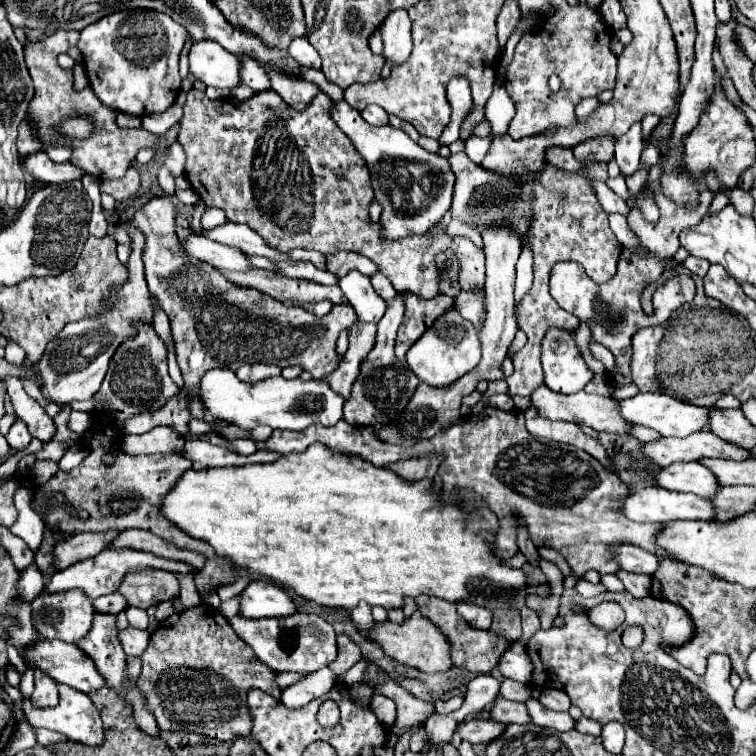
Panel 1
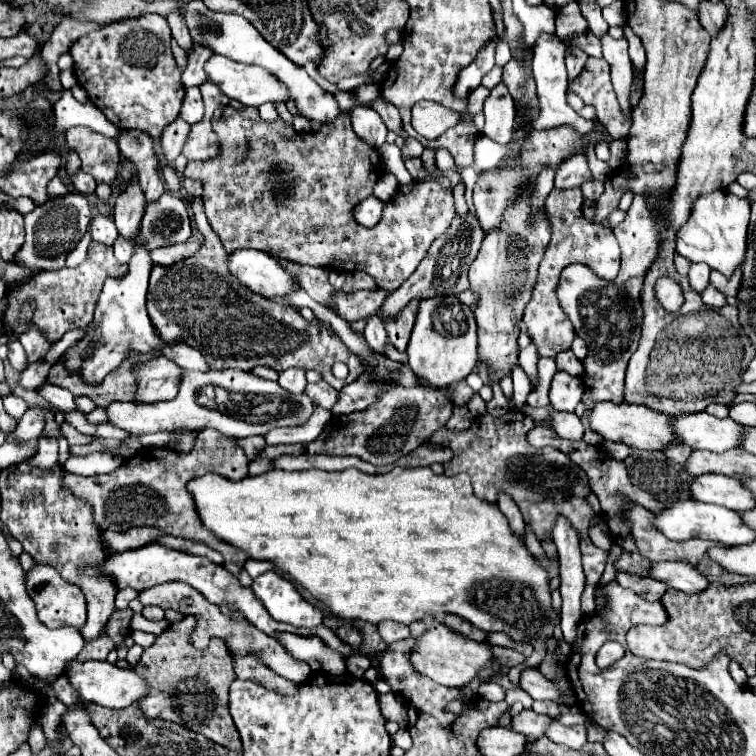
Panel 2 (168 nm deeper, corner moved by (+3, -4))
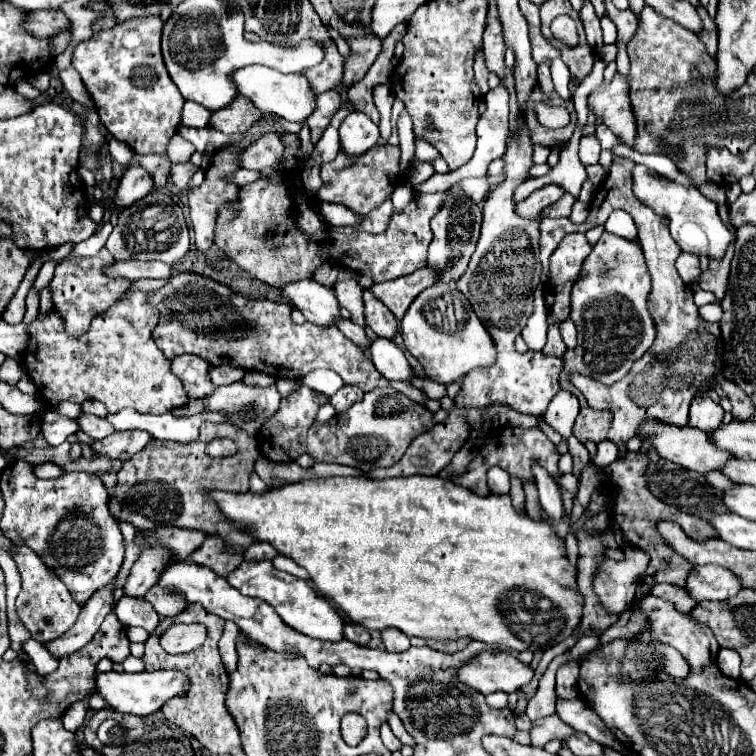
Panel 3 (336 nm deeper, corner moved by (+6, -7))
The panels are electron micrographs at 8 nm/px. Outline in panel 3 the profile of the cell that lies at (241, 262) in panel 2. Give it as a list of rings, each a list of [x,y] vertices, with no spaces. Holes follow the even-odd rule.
[[[299,280],[281,288],[281,294],[287,302],[297,306],[303,316],[317,326],[337,326],[341,320],[341,306],[333,288],[327,288],[315,280]]]

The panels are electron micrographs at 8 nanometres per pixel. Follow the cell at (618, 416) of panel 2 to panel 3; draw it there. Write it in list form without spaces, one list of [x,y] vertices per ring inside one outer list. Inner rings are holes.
[[[649,420],[647,424],[643,424],[639,436],[645,440],[645,438],[651,438],[653,440],[653,448],[657,450],[657,454],[665,460],[671,460],[687,470],[695,470],[695,472],[711,472],[711,470],[721,470],[731,458],[733,454],[727,452],[727,450],[721,450],[717,448],[713,442],[711,442],[711,436],[707,432],[701,432],[697,428],[689,428],[689,426],[683,426],[683,428],[677,428],[677,426],[669,426],[669,424],[657,424],[655,420]]]

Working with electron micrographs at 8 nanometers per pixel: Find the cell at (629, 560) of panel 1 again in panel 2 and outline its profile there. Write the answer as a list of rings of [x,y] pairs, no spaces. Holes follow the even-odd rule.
[[[684,561],[652,563],[648,573],[648,577],[664,581],[668,587],[680,589],[684,593],[696,593],[706,589],[708,585],[708,579],[700,577],[700,573],[696,569],[690,569],[690,565],[684,565]]]

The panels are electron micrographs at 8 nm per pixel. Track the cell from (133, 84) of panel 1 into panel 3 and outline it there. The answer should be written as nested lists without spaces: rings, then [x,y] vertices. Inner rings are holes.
[[[159,16],[129,18],[111,30],[99,30],[91,40],[81,42],[73,52],[73,66],[81,74],[103,126],[111,132],[111,136],[125,142],[137,154],[165,152],[169,140],[181,124],[181,110],[185,100],[179,96],[179,90],[167,76],[167,68],[161,56],[161,28],[163,20]]]

